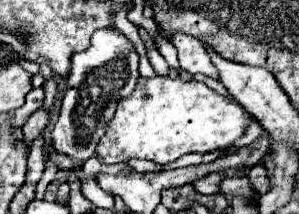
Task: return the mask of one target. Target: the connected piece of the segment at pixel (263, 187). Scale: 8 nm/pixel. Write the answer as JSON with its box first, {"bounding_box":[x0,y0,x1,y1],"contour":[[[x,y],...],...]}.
{"bounding_box":[247,163,271,195],"contour":[[[263,163],[255,165],[253,169],[249,169],[247,177],[249,177],[253,189],[257,191],[257,195],[263,195],[263,193],[267,193],[271,189],[271,183],[269,183],[269,177],[267,177],[267,169],[265,169]]]}

